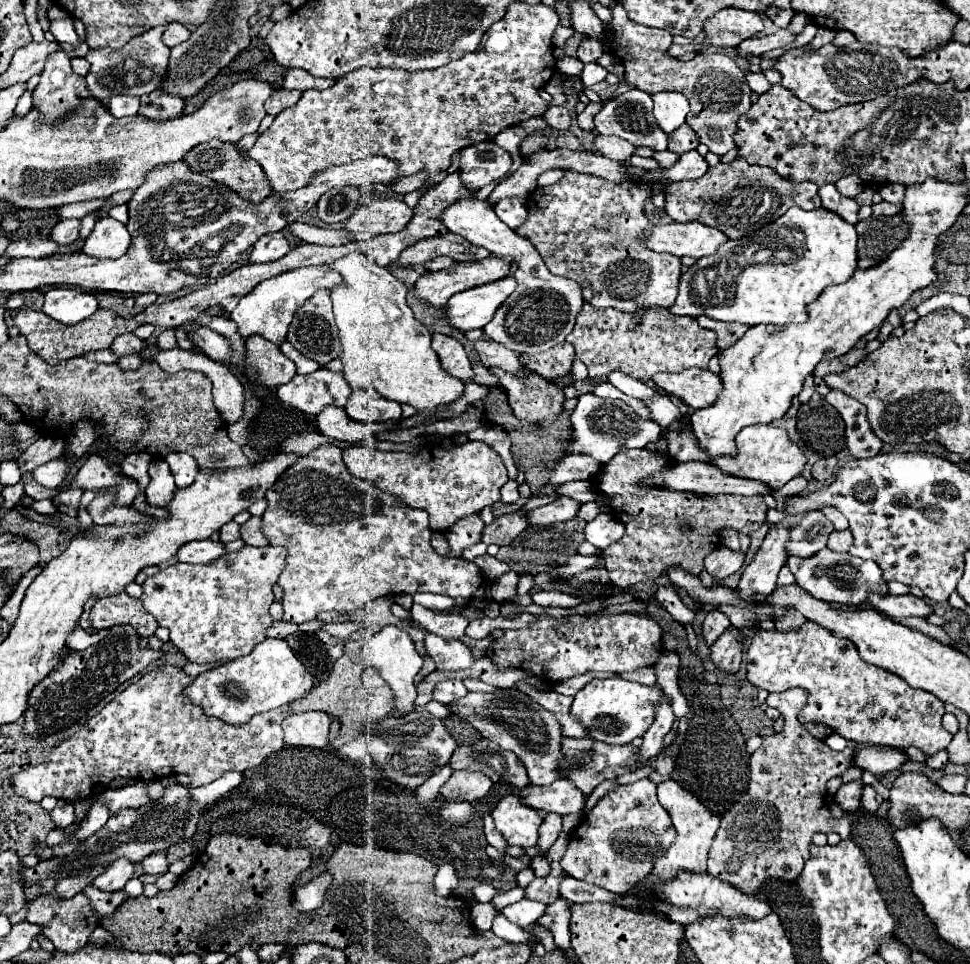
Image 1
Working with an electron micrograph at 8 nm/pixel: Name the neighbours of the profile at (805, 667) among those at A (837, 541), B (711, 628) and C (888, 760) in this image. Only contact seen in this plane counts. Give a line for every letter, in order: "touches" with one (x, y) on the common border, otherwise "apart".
A: apart
B: apart
C: touches (882, 745)

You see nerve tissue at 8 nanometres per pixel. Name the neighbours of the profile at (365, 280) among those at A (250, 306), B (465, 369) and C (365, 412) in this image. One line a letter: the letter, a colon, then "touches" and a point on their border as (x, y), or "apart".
A: touches (339, 274)
B: touches (441, 365)
C: touches (378, 393)

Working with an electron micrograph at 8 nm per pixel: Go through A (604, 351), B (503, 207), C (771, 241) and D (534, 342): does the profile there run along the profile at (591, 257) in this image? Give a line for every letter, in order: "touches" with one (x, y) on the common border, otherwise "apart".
A: touches (622, 310)
B: touches (526, 214)
C: touches (677, 293)
D: touches (547, 267)

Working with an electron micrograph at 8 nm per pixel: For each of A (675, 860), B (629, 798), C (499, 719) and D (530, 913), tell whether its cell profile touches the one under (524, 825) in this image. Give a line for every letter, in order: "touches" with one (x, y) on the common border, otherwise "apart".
A: apart
B: apart
C: apart
D: apart

